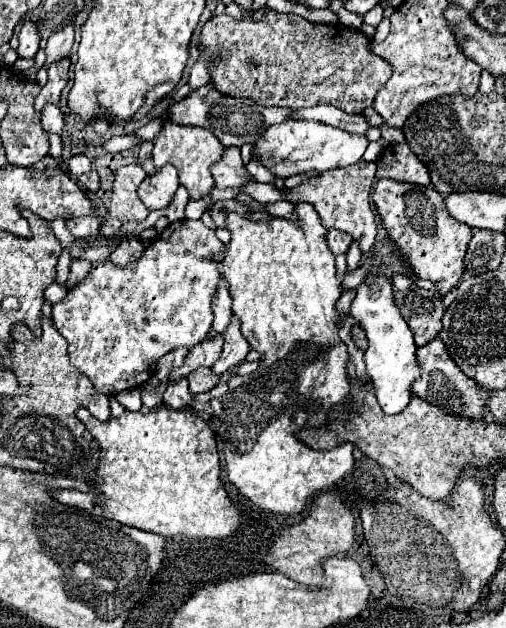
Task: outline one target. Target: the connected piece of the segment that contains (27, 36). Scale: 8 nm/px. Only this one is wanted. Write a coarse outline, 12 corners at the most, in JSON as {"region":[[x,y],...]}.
{"region":[[27,17],[19,29],[19,57],[33,59],[41,37]]}

